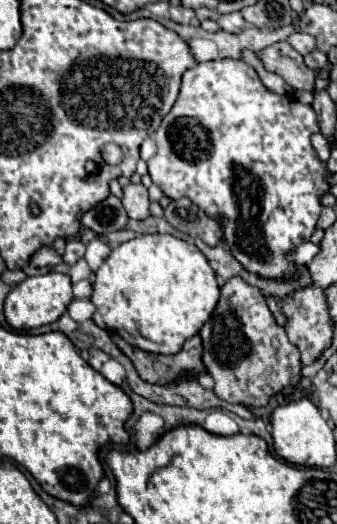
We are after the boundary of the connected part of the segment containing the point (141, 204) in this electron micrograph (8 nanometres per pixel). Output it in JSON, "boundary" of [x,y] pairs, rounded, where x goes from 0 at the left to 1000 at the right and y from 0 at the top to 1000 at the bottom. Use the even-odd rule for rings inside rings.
{"boundary":[[[377,351],[365,355],[365,397],[383,416],[418,420],[442,412],[442,378],[436,359],[424,351]]]}

